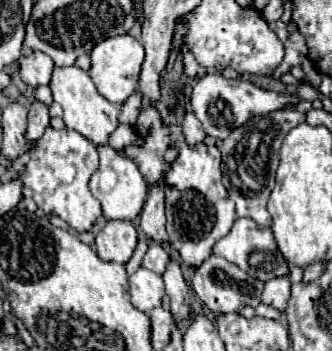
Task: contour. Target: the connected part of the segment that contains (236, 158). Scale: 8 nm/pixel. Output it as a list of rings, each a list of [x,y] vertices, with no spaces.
[[[272,111],[266,115],[252,117],[246,125],[234,129],[222,141],[222,183],[236,203],[238,217],[250,217],[262,227],[272,225],[272,217],[266,209],[270,191],[274,189],[274,173],[278,169],[278,153],[286,133],[304,121],[304,113],[298,111]]]

